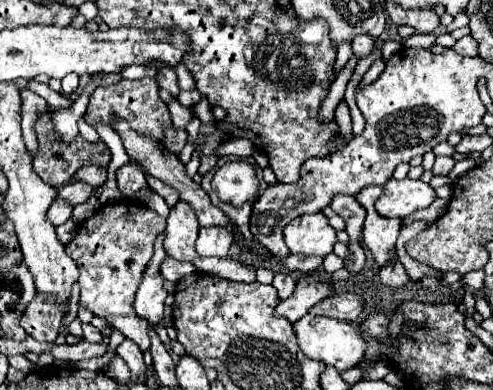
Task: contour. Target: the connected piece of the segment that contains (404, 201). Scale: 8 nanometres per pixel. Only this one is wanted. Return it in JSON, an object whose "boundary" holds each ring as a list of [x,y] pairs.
{"boundary":[[[390,179],[376,201],[376,211],[382,217],[406,217],[418,209],[426,209],[436,199],[434,189],[424,181]]]}

